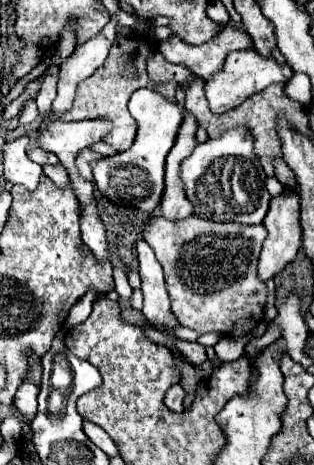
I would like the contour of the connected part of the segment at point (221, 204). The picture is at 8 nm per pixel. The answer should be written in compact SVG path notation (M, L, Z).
M234 128L224 132L216 140L198 144L194 152L180 164L180 178L184 194L194 206L194 214L212 222L238 222L238 224L262 224L270 194L266 190L266 174L252 152L252 136L246 128Z

